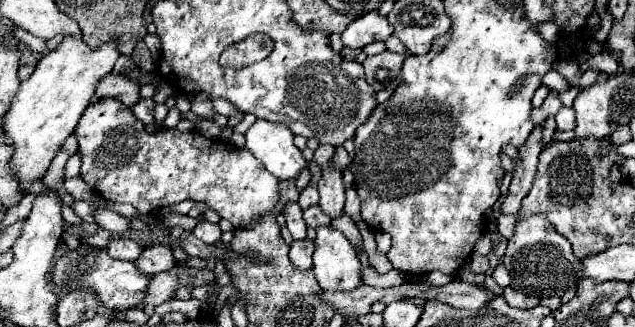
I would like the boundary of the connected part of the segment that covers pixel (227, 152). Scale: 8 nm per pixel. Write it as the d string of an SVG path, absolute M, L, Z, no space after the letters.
M110 97L88 105L78 123L76 137L80 145L78 149L82 153L80 177L104 199L114 203L130 203L138 209L140 215L150 215L160 211L162 207L190 199L206 203L210 209L218 211L222 219L232 221L234 227L246 227L248 223L252 223L254 215L272 211L278 201L278 179L272 177L272 173L268 173L264 165L260 165L260 161L256 161L252 153L248 153L248 149L208 139L198 131L182 133L178 129L158 129L154 133L148 133L144 123L136 121L132 109L128 109L122 101L114 101Z

